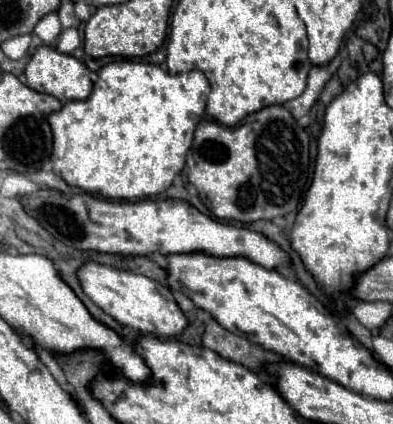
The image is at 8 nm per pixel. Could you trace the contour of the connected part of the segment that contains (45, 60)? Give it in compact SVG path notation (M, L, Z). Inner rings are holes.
M41 45L35 49L31 61L25 67L25 77L27 77L27 87L31 87L33 91L39 93L49 93L53 97L57 97L61 103L67 101L75 101L75 99L87 99L91 95L93 83L89 79L89 69L77 61L73 55L65 55L59 53L57 49L49 47L49 45Z

